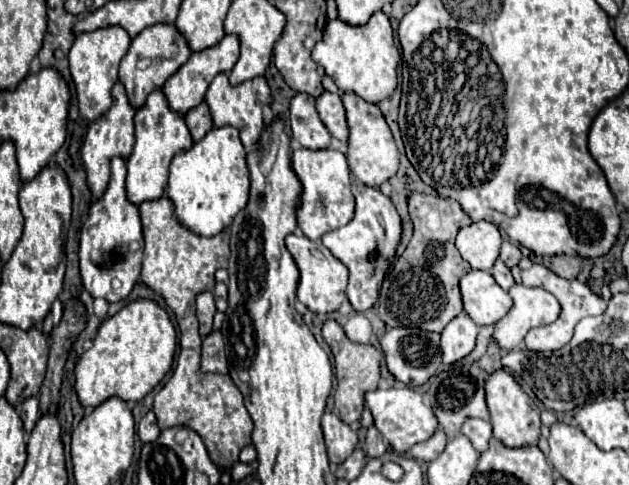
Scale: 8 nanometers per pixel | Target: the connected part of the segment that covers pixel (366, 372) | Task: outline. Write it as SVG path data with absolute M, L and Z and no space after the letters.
M329 319L323 325L323 339L331 347L331 353L335 357L335 371L337 371L337 391L335 391L335 409L339 411L339 417L351 425L361 419L363 407L365 407L365 393L371 389L377 389L379 383L379 365L381 365L381 351L377 351L373 345L357 345L351 343L343 331L343 327Z

